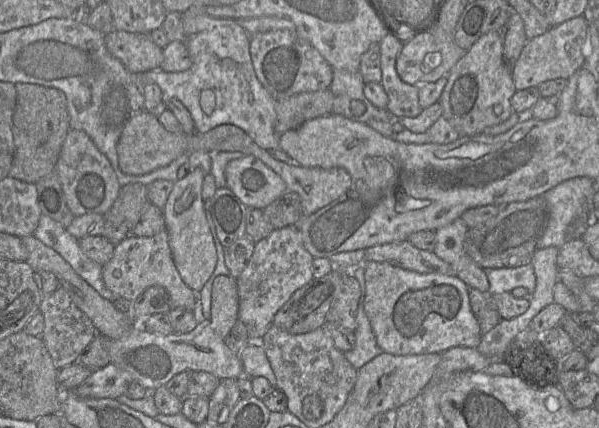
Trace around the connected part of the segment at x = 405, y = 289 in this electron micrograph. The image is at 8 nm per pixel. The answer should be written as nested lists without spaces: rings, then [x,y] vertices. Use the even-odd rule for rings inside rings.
[[[364,262],[365,313],[378,346],[397,355],[443,353],[461,346],[477,348],[481,329],[469,299],[469,287],[457,276],[418,273],[388,263]]]

